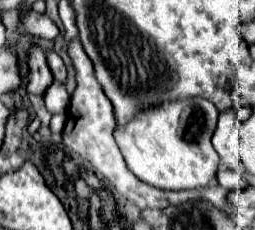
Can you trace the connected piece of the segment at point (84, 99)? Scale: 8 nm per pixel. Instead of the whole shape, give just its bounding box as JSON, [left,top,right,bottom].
[61,40,231,210]

